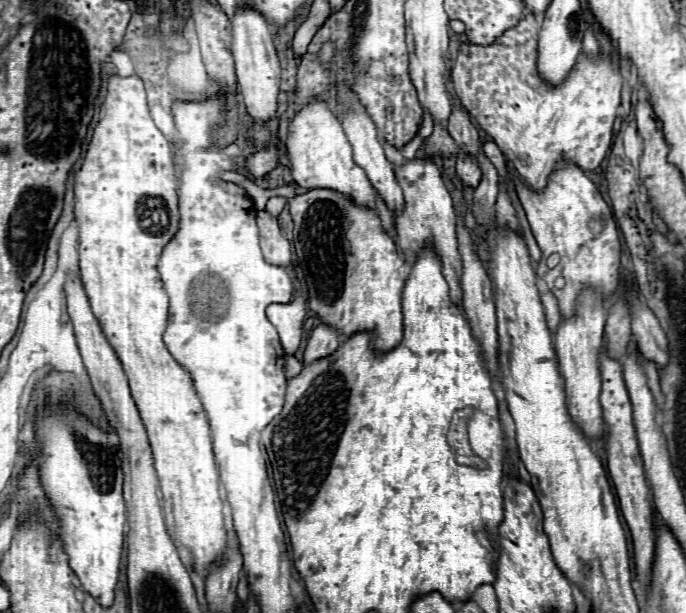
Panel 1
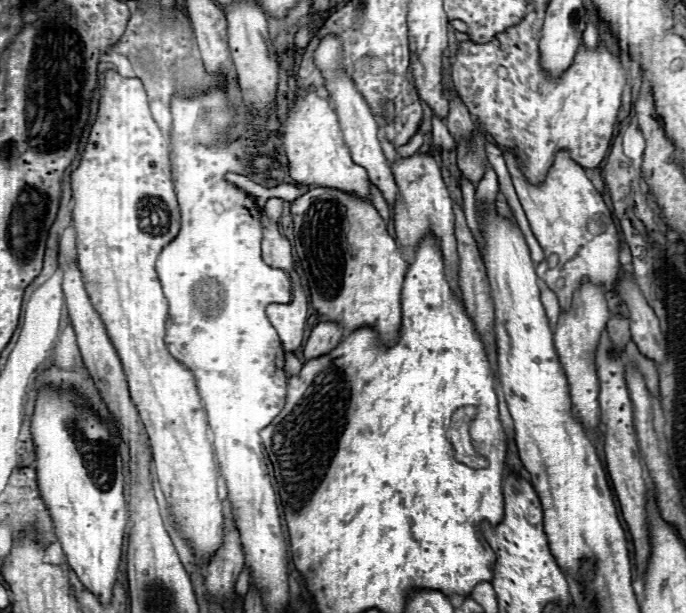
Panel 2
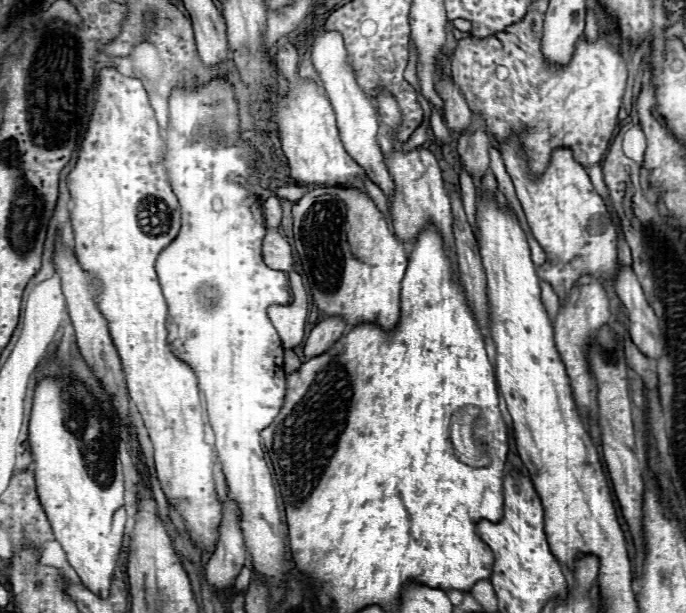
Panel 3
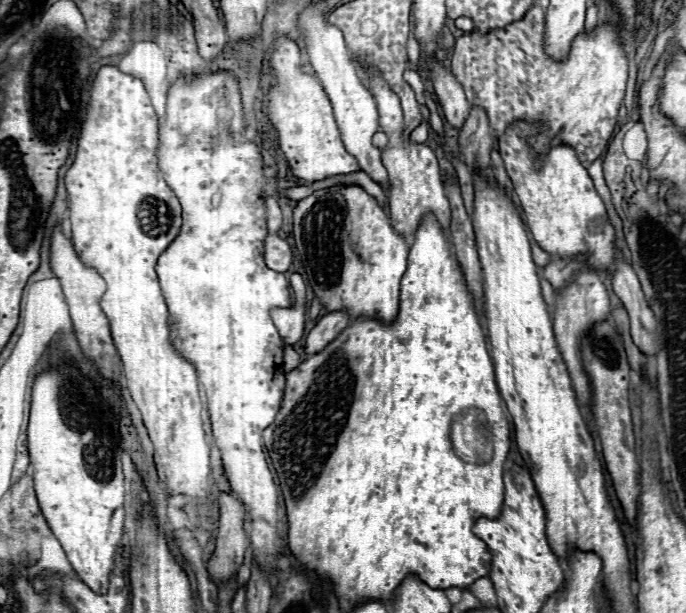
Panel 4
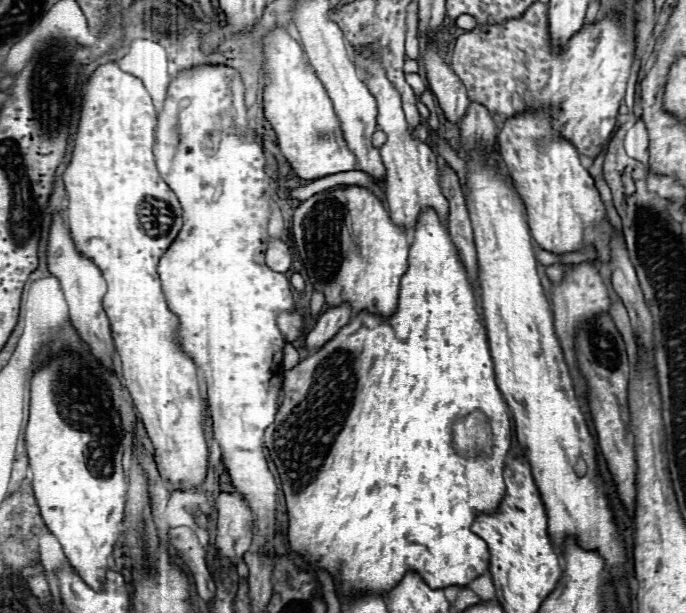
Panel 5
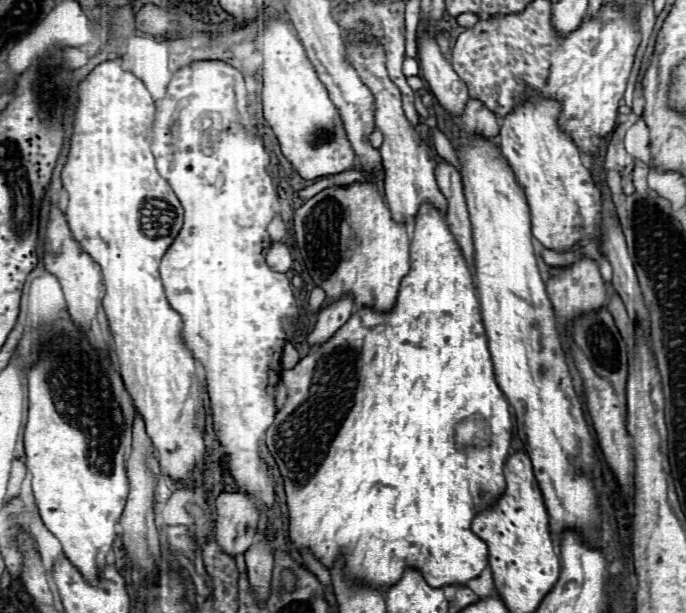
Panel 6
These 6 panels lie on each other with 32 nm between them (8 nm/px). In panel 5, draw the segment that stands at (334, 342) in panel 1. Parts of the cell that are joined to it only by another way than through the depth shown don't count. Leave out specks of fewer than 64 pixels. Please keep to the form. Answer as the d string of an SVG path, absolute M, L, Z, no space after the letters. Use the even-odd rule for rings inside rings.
M338 304L334 308L326 308L314 326L314 330L306 336L308 350L322 348L342 326L346 326L352 318L352 308L350 304Z

